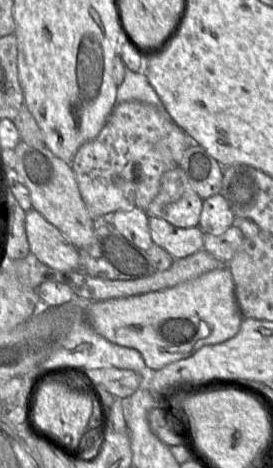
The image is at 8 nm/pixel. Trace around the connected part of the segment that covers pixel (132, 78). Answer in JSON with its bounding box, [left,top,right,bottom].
[116,67,166,111]

